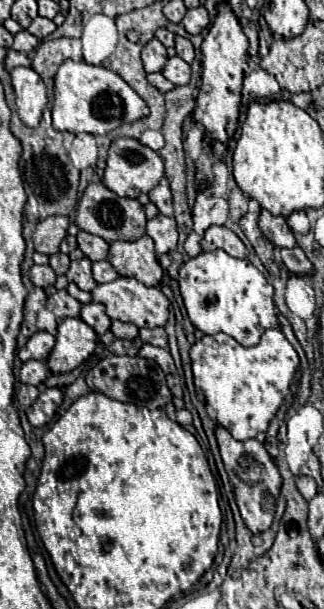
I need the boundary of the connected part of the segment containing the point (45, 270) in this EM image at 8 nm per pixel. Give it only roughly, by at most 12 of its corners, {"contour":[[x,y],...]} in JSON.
{"contour":[[33,265],[29,271],[35,287],[55,283],[55,273],[49,265]]}

